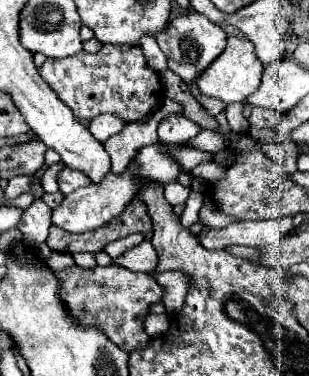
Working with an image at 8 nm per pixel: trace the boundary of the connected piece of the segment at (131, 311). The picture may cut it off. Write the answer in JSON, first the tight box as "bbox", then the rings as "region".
{"bbox":[56,267,164,351],"region":[[[94,267],[94,269],[66,269],[56,273],[62,281],[62,295],[72,315],[80,325],[98,325],[104,333],[126,351],[148,345],[148,335],[142,329],[142,321],[148,315],[148,305],[158,303],[164,297],[164,287],[158,285],[152,273],[134,273],[124,267]]]}

